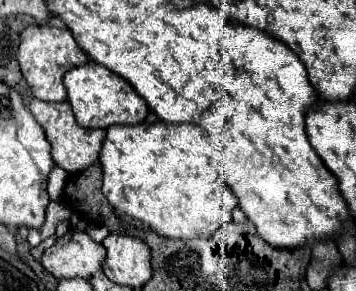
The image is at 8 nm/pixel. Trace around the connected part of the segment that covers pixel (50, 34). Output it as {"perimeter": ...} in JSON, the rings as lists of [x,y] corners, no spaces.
{"perimeter":[[[34,24],[26,26],[20,34],[20,46],[18,46],[18,64],[20,72],[26,78],[34,98],[44,102],[64,102],[66,100],[66,88],[62,84],[62,76],[68,72],[68,68],[86,64],[88,56],[84,50],[78,48],[74,42],[72,32],[68,28],[58,28],[50,24]]]}

